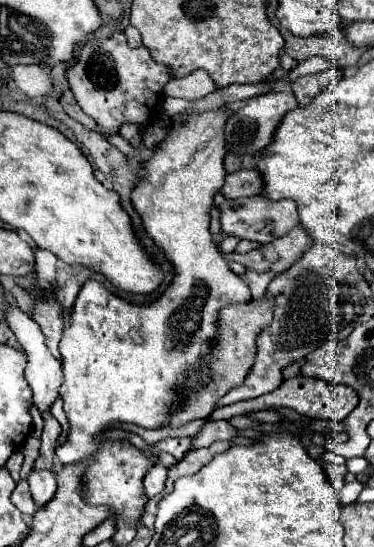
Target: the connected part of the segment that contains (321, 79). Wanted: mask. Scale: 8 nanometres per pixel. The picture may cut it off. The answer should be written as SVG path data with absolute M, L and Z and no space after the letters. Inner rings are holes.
M328 73L306 75L306 77L298 77L296 81L292 81L292 91L300 107L306 107L326 85L328 85Z

